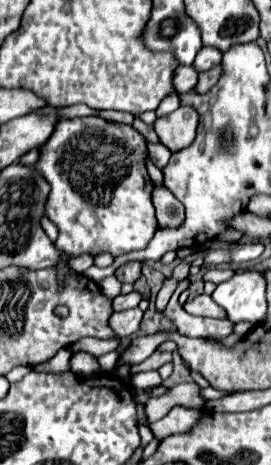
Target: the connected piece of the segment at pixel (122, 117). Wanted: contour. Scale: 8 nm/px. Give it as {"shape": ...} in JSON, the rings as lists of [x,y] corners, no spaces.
{"shape":[[[97,110],[98,115],[109,121],[114,121],[118,123],[132,124],[134,121],[134,116],[127,112],[120,112],[117,110]]]}

